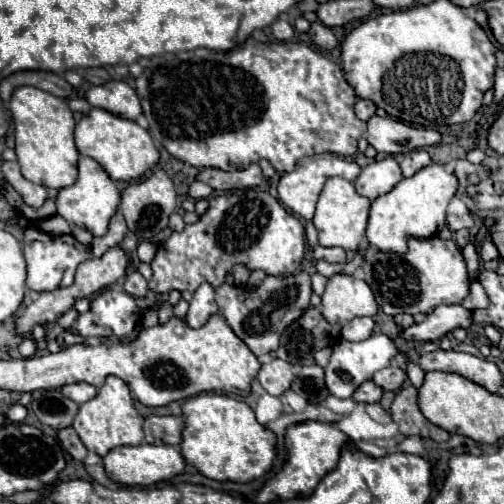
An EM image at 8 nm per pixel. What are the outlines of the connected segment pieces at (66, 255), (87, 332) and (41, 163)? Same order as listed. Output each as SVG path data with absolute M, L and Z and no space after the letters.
M37 227L25 229L22 245L27 259L27 287L33 291L53 291L59 285L71 285L77 265L91 257L89 247L79 243L73 235L49 235Z
M105 289L91 299L91 309L81 313L73 325L73 329L89 339L89 337L113 337L123 339L141 321L141 309L135 299L117 289Z
M19 87L13 91L9 109L15 123L15 153L21 175L33 183L53 189L73 185L77 179L79 151L73 141L75 119L65 99L59 99L37 87Z

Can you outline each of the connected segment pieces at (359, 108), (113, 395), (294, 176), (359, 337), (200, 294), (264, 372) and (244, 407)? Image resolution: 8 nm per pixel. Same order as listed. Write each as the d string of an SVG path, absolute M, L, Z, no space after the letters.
M359 99L355 103L355 115L361 119L361 121L367 121L371 115L375 115L375 103L373 101L367 101L367 99Z
M109 375L105 379L105 385L97 391L97 397L83 403L79 407L77 417L73 419L73 429L77 431L79 439L89 451L95 451L97 455L105 455L113 447L121 445L139 445L143 441L143 417L137 413L133 405L133 397L129 393L129 387L123 379Z
M317 155L317 157L311 157L311 159L301 161L293 171L281 175L281 181L279 181L279 187L277 187L279 201L287 209L291 209L293 213L301 215L306 220L306 240L311 248L317 246L317 230L312 220L313 213L315 213L315 205L317 205L317 199L319 199L319 193L321 193L325 181L329 177L335 177L335 175L345 177L347 181L355 181L357 175L359 175L359 171L361 171L361 167L355 161L351 161L351 159L345 159L345 157L339 157L339 155Z
M355 317L347 323L343 323L343 329L341 329L341 337L347 339L347 341L363 341L371 335L373 331L373 319L371 317Z
M203 283L195 295L193 295L193 303L189 303L189 311L185 315L185 321L189 327L201 327L207 323L207 319L211 315L215 315L219 311L219 307L215 307L215 289L209 283Z
M273 359L265 365L261 365L261 373L257 375L263 389L269 391L275 397L283 395L291 387L293 377L295 377L293 375L293 365L283 361L283 359Z
M209 392L191 397L183 403L181 455L201 475L217 481L249 483L265 475L275 457L275 433L257 423L251 407L234 396Z

